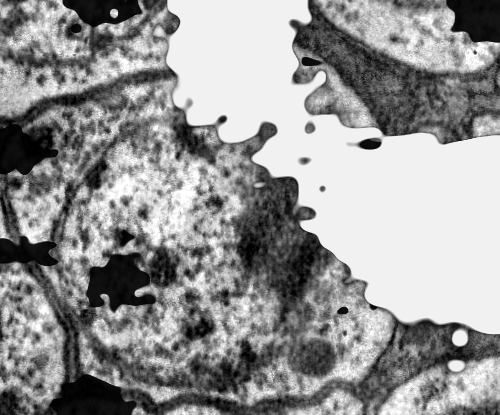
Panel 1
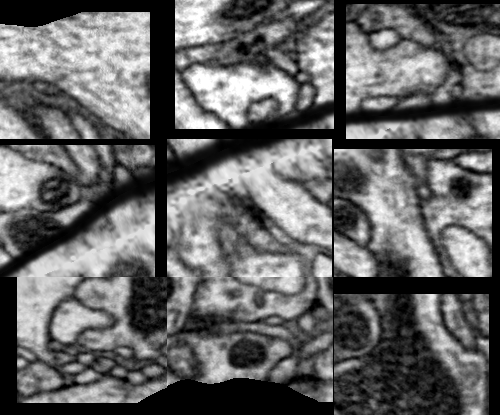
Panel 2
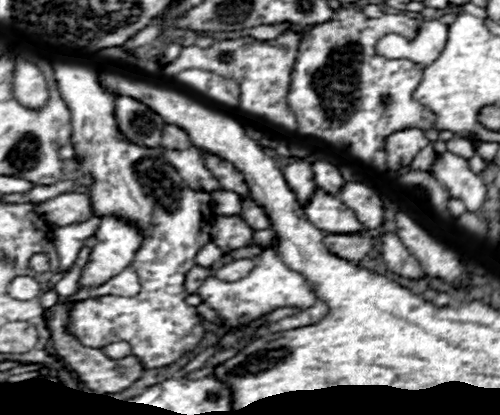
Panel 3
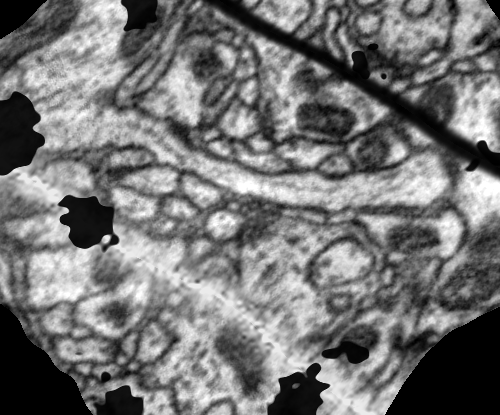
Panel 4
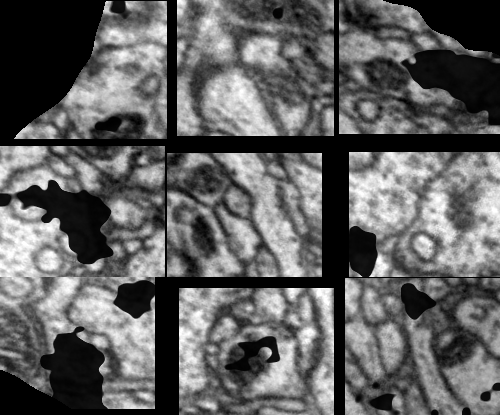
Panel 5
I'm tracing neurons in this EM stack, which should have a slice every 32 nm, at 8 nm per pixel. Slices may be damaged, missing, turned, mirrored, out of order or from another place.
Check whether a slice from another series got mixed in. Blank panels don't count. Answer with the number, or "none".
1

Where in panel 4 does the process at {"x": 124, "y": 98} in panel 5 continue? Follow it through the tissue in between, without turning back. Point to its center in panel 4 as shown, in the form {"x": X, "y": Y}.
{"x": 457, "y": 109}

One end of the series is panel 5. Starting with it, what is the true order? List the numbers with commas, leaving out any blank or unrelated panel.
5, 4, 3, 2

